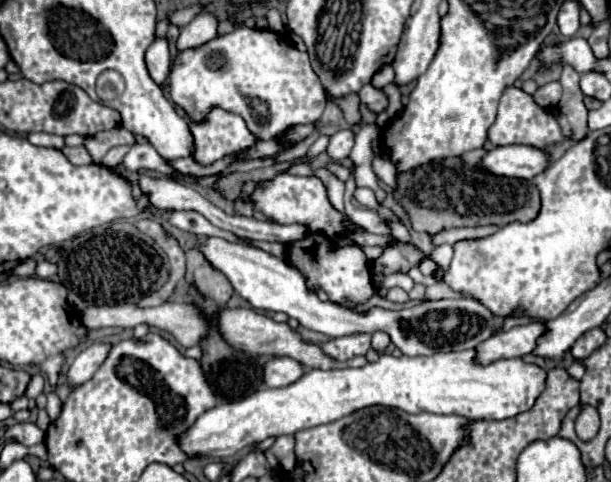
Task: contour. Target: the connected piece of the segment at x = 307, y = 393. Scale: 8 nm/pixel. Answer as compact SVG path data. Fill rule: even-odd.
M469 348L463 352L439 352L433 356L401 356L395 358L391 354L381 354L377 362L367 362L361 368L345 368L345 370L307 370L299 382L283 388L263 388L255 394L239 400L239 402L225 402L217 404L215 408L201 414L191 428L177 436L179 448L189 458L211 458L211 460L225 460L241 450L247 452L255 442L261 442L267 436L283 436L295 434L299 430L307 430L319 424L335 422L343 416L349 416L367 406L389 406L399 408L409 414L459 414L473 420L509 420L523 412L529 412L535 406L535 400L543 394L547 372L537 364L527 364L521 358L509 360L495 360L491 364L479 364L477 350Z

